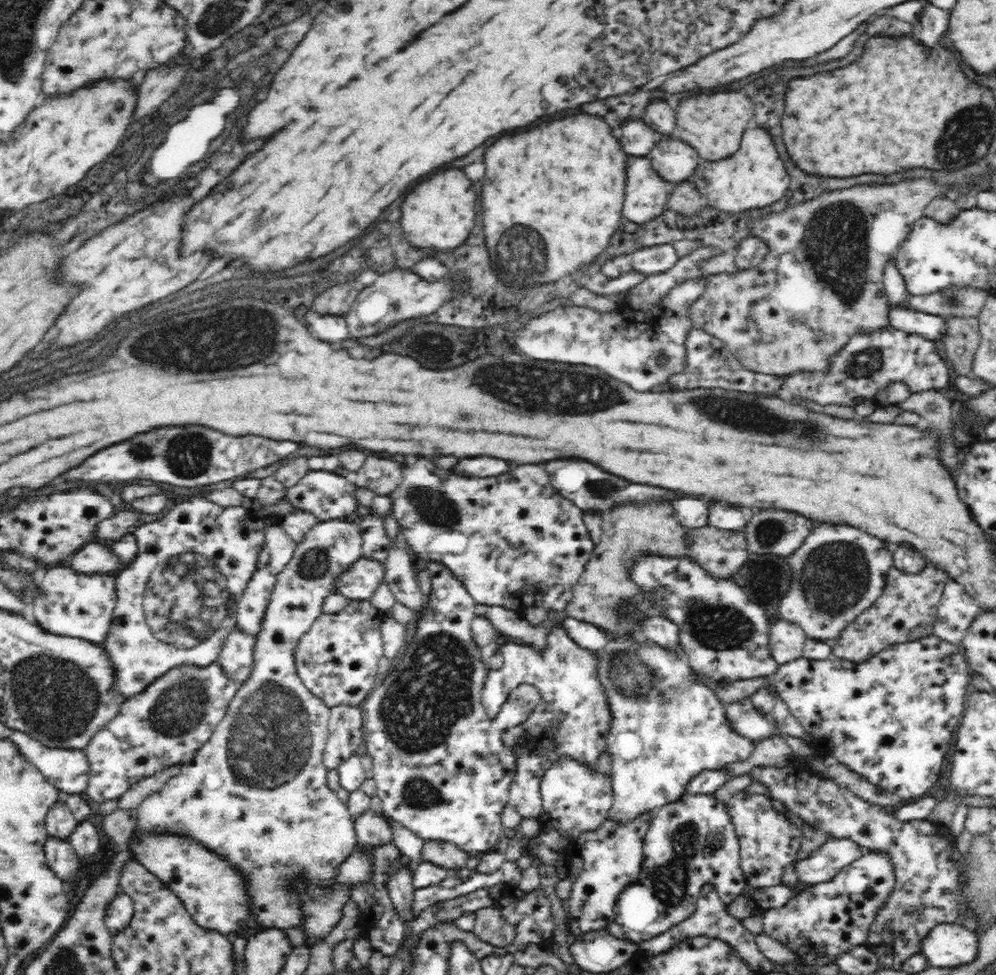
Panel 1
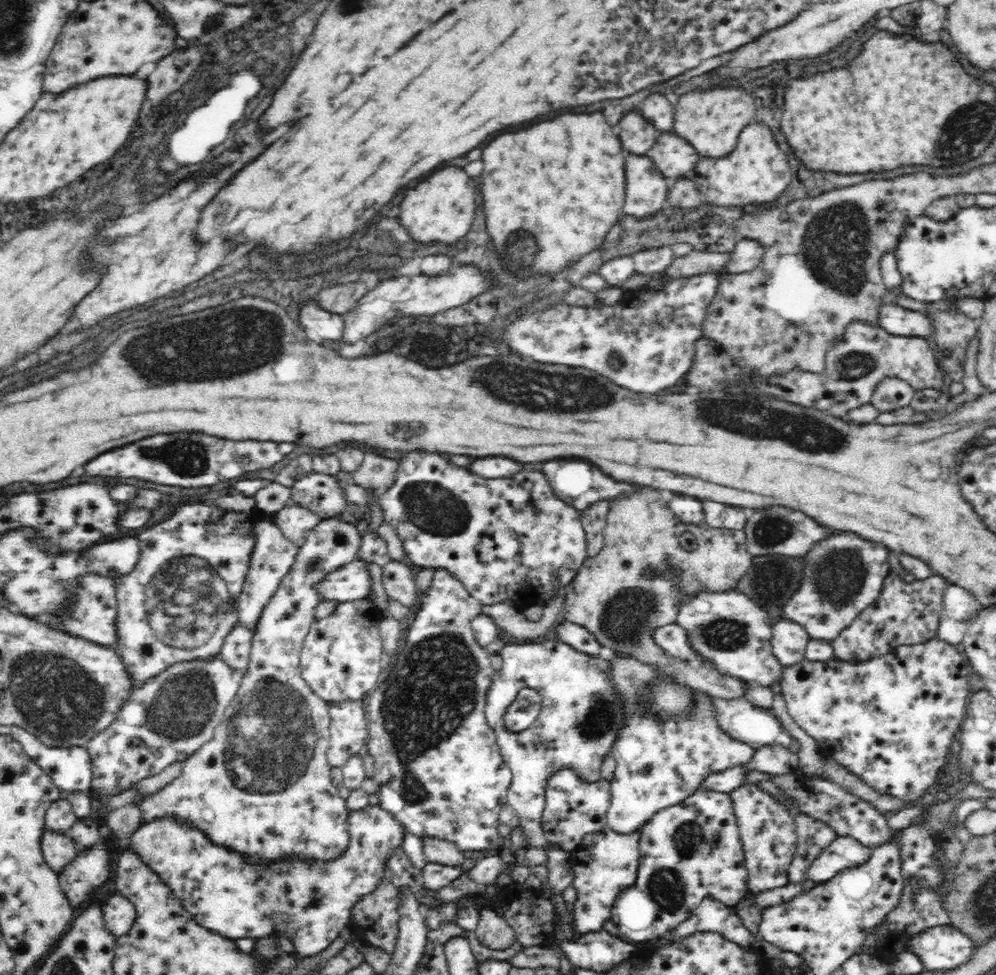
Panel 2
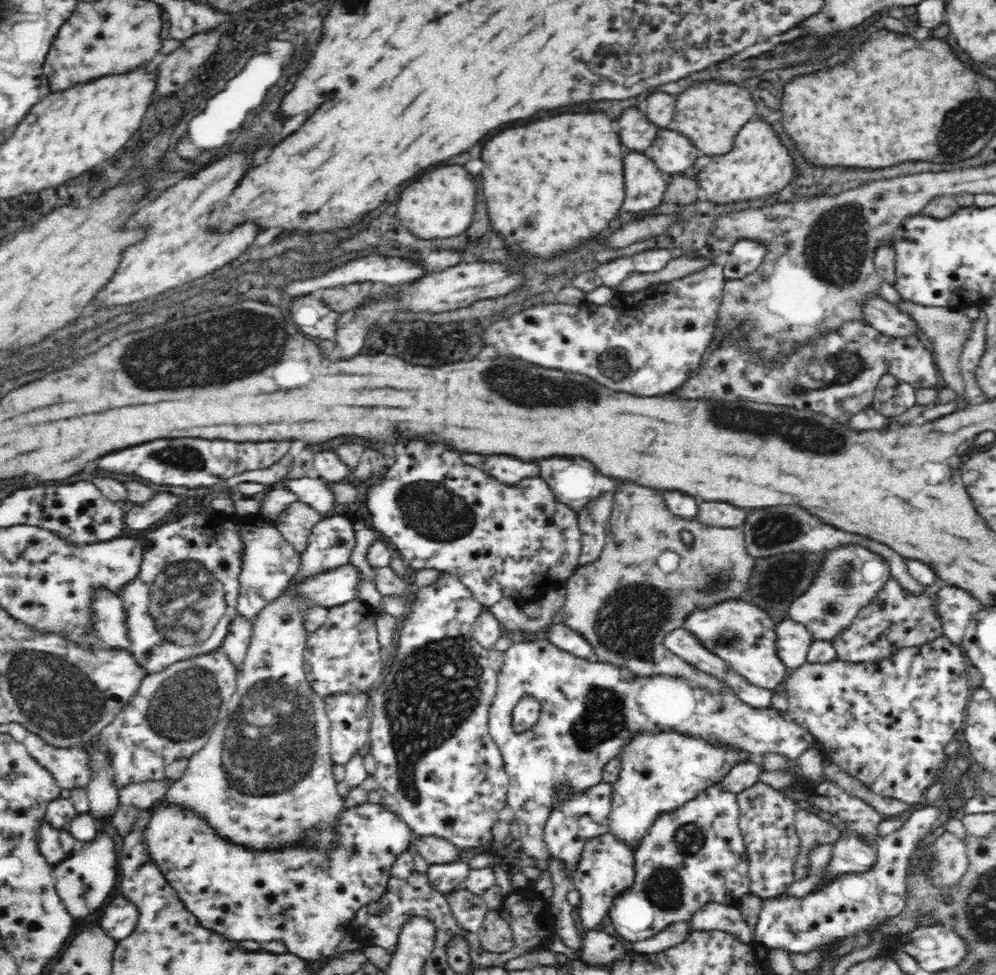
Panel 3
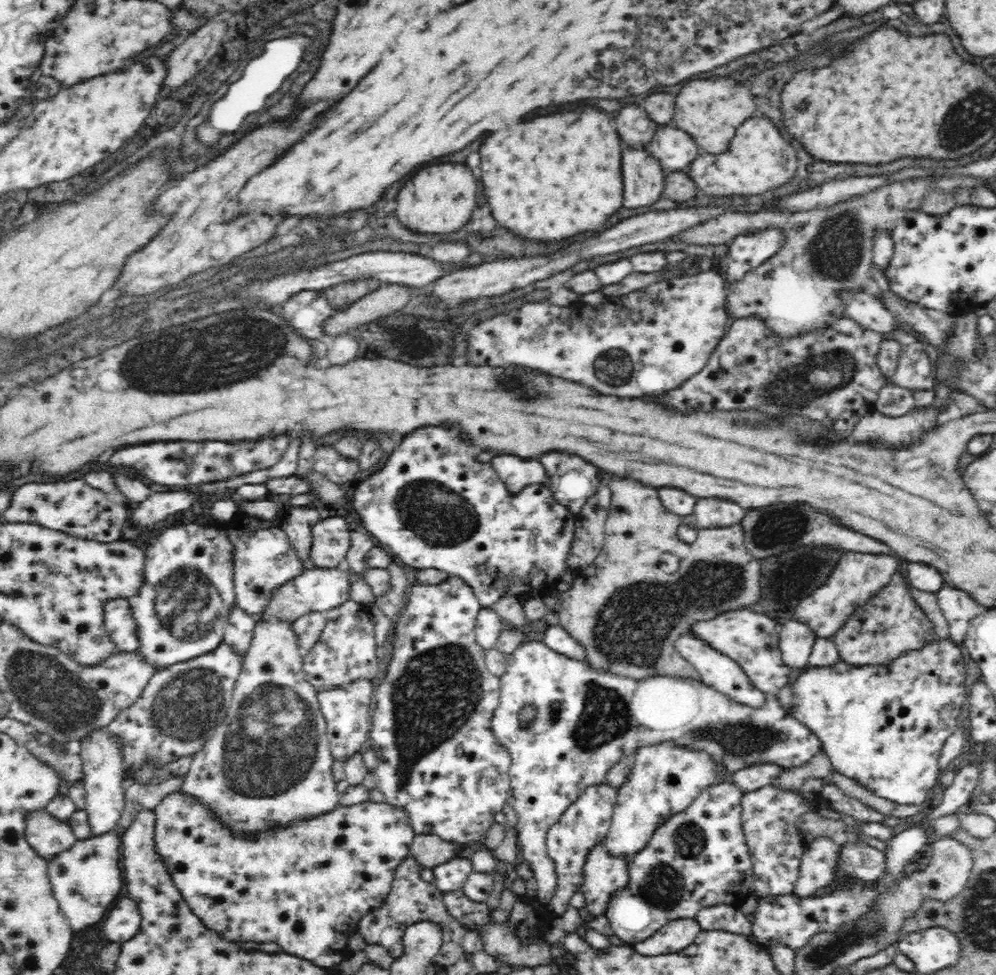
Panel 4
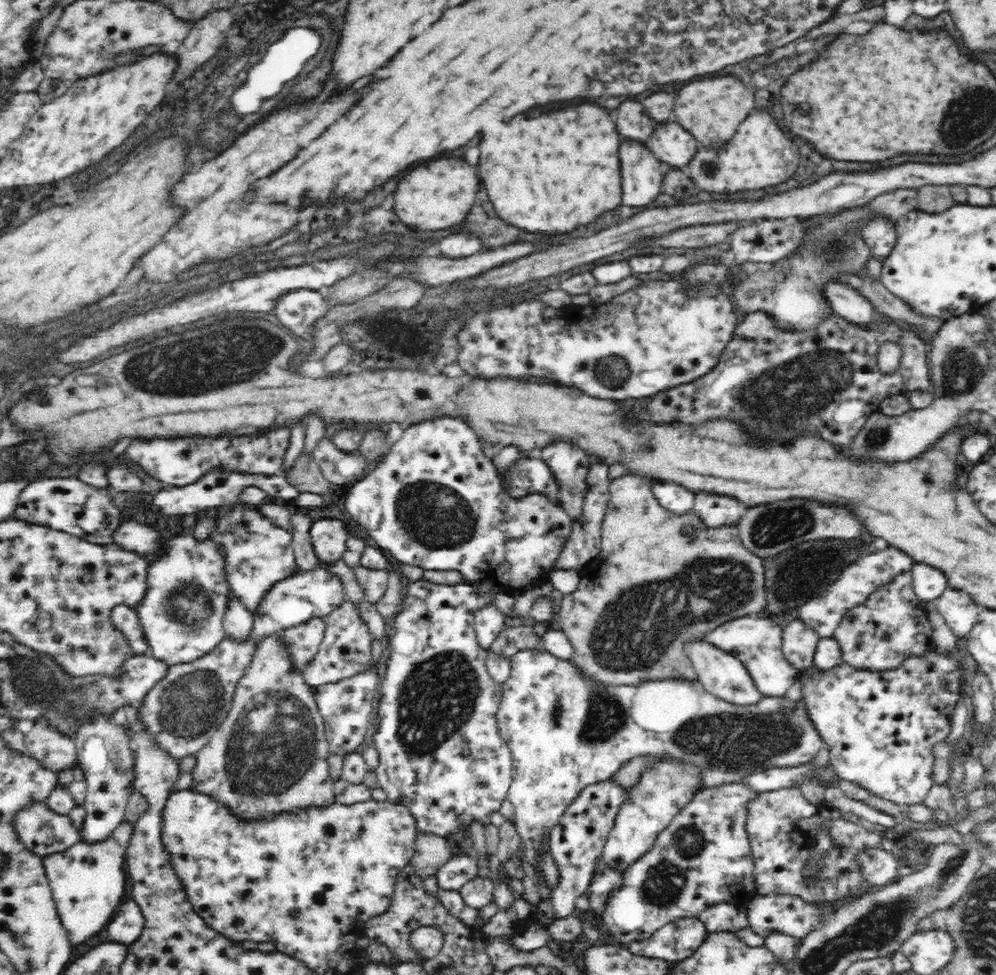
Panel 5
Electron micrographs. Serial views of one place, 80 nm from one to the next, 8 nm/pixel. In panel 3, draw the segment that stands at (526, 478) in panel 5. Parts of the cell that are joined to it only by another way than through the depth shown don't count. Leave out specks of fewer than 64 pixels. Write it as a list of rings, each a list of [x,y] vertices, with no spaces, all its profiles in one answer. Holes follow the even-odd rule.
[[[488,456],[481,464],[485,475],[493,479],[513,485],[524,476],[536,476],[538,468],[530,462],[522,462],[510,456]]]

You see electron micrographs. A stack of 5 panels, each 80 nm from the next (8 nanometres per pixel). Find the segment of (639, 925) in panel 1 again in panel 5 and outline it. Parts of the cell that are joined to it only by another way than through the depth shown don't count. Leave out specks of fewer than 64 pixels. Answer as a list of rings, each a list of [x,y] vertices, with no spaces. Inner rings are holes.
[[[737,782],[703,788],[686,808],[682,808],[672,818],[670,824],[658,833],[652,848],[625,868],[622,886],[610,894],[601,917],[603,928],[609,932],[614,942],[627,946],[632,942],[646,940],[674,919],[695,918],[699,912],[713,904],[726,902],[744,908],[755,898],[755,864],[745,831],[747,802],[755,796],[758,793]]]

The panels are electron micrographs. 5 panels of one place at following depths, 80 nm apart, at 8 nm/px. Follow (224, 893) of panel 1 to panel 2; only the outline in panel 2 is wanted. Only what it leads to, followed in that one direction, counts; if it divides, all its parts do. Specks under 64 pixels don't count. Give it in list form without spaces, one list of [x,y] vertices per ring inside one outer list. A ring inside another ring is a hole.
[[[368,805],[358,812],[351,812],[348,818],[350,844],[340,858],[328,863],[309,862],[309,860],[286,860],[284,864],[274,864],[278,868],[262,868],[256,872],[254,864],[240,864],[243,858],[235,852],[224,852],[213,846],[201,832],[189,828],[173,818],[154,820],[141,824],[134,834],[124,843],[160,880],[168,885],[173,894],[181,900],[183,907],[193,919],[205,929],[212,929],[219,935],[235,938],[255,939],[268,933],[288,933],[294,941],[294,949],[309,957],[326,949],[346,926],[350,925],[351,908],[363,894],[371,893],[380,880],[384,863],[389,859],[391,848],[400,847],[403,830],[379,805]]]

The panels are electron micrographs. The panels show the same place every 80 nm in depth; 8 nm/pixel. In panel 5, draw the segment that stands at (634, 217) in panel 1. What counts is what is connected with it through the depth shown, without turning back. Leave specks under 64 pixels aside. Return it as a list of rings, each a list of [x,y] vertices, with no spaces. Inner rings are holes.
[[[626,142],[620,148],[620,166],[624,206],[646,206],[661,193],[667,169],[644,146]]]

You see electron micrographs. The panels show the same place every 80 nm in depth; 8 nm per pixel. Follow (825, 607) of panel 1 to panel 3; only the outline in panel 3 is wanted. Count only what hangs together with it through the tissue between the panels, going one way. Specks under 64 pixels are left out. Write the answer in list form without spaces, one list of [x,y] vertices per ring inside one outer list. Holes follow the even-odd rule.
[[[844,544],[828,549],[820,554],[810,588],[789,604],[788,619],[803,624],[813,640],[831,642],[854,622],[858,611],[868,606],[890,579],[885,558],[862,544]]]

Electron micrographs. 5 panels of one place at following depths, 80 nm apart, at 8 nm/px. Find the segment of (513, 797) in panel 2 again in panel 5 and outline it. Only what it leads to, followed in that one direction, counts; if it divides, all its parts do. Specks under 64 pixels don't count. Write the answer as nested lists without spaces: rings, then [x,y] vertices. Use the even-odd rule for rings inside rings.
[[[520,648],[519,652],[516,652],[515,656],[509,658],[511,660],[511,671],[508,672],[508,679],[502,682],[502,694],[498,712],[496,713],[496,722],[498,732],[503,740],[509,746],[511,750],[513,760],[512,782],[511,788],[507,793],[508,802],[513,804],[515,810],[515,824],[518,834],[522,839],[521,845],[524,846],[524,858],[534,866],[538,875],[538,884],[540,884],[540,896],[541,900],[551,900],[552,896],[552,884],[548,883],[547,877],[543,872],[539,872],[540,860],[544,856],[544,844],[549,841],[550,830],[558,824],[560,816],[564,814],[568,806],[574,802],[575,798],[578,798],[580,792],[584,791],[584,788],[604,782],[608,780],[616,772],[620,766],[630,759],[636,757],[644,757],[645,755],[672,755],[673,757],[683,757],[684,759],[692,760],[694,763],[698,763],[703,768],[704,773],[704,788],[712,788],[712,786],[720,784],[732,784],[737,782],[741,784],[741,777],[745,773],[751,773],[752,771],[758,772],[760,769],[768,767],[780,767],[780,768],[794,768],[802,764],[808,763],[814,759],[814,756],[818,754],[818,750],[824,748],[825,742],[821,739],[821,736],[814,730],[812,723],[808,720],[805,706],[801,701],[790,702],[783,697],[762,697],[762,700],[758,704],[740,706],[732,704],[731,702],[722,700],[719,696],[708,692],[704,688],[704,685],[696,677],[688,679],[656,679],[645,680],[643,683],[637,685],[627,684],[612,684],[599,681],[594,677],[584,675],[584,671],[574,661],[564,660],[553,656],[550,652],[545,651],[544,648]]]

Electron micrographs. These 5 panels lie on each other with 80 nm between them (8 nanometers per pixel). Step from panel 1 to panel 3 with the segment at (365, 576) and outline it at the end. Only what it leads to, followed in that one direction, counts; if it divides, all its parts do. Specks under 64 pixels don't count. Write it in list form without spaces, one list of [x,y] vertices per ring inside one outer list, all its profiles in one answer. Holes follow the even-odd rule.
[[[348,563],[309,579],[299,592],[311,597],[314,605],[332,608],[356,600],[362,578],[360,570]]]

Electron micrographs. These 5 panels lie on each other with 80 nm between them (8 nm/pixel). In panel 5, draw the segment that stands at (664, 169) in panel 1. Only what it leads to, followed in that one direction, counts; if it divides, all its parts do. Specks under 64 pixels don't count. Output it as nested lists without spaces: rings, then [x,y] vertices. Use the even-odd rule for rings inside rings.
[[[660,124],[646,146],[670,170],[683,170],[682,166],[686,166],[694,158],[694,152],[698,152],[696,140],[678,124]]]

